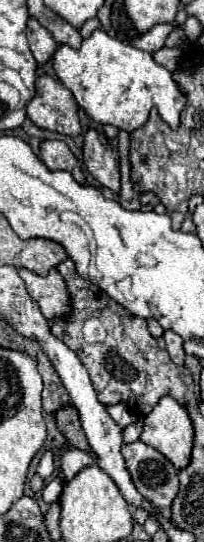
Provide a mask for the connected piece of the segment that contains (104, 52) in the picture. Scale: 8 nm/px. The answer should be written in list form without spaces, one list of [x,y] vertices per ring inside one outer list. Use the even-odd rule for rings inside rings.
[[[95,30],[81,48],[59,46],[53,54],[53,68],[59,80],[73,92],[77,104],[99,124],[111,124],[119,130],[133,132],[149,120],[151,108],[157,108],[171,130],[179,128],[179,114],[187,96],[181,92],[173,74],[159,66],[149,52],[137,50],[121,40],[111,38],[105,30]]]

